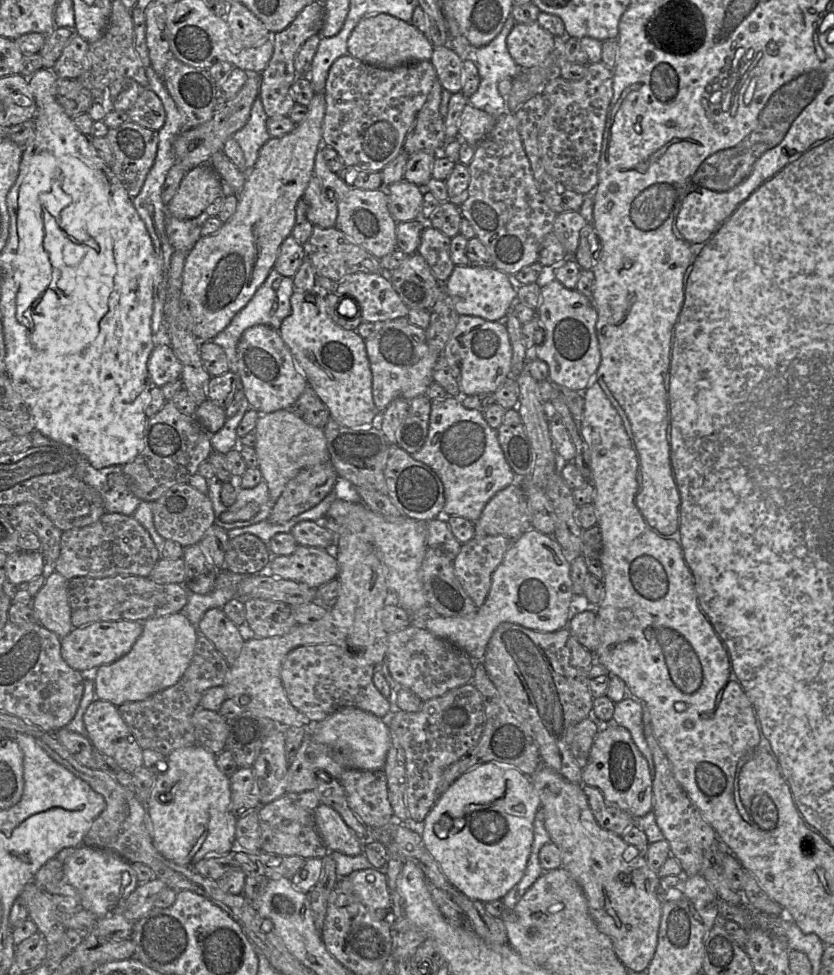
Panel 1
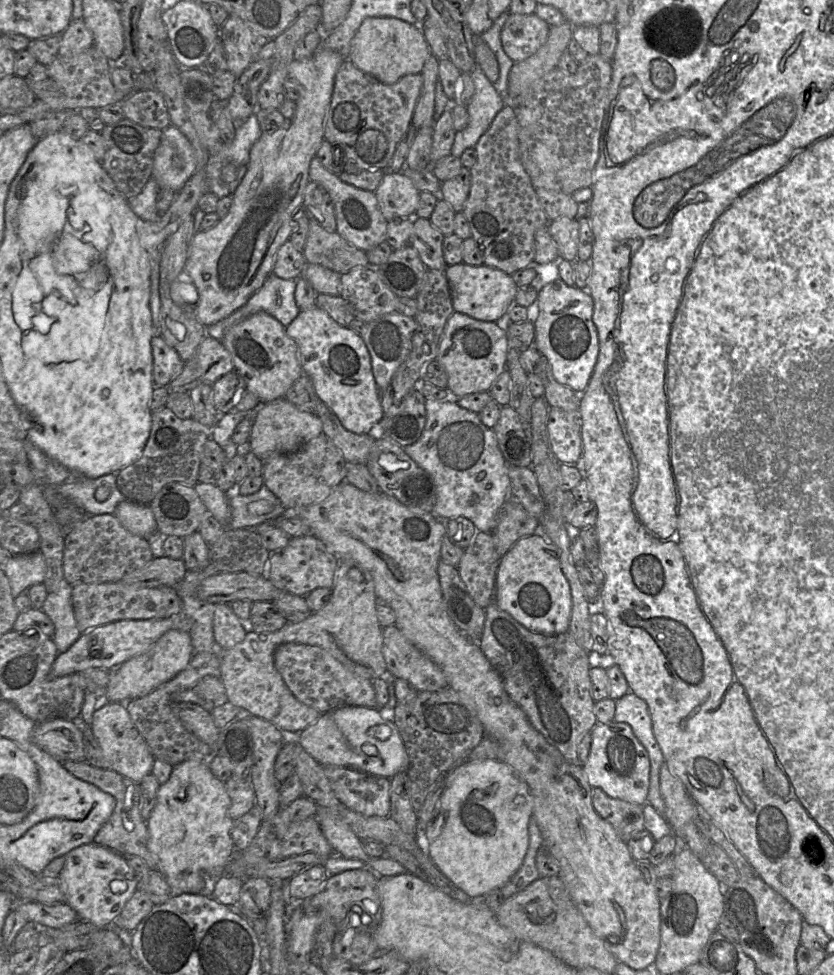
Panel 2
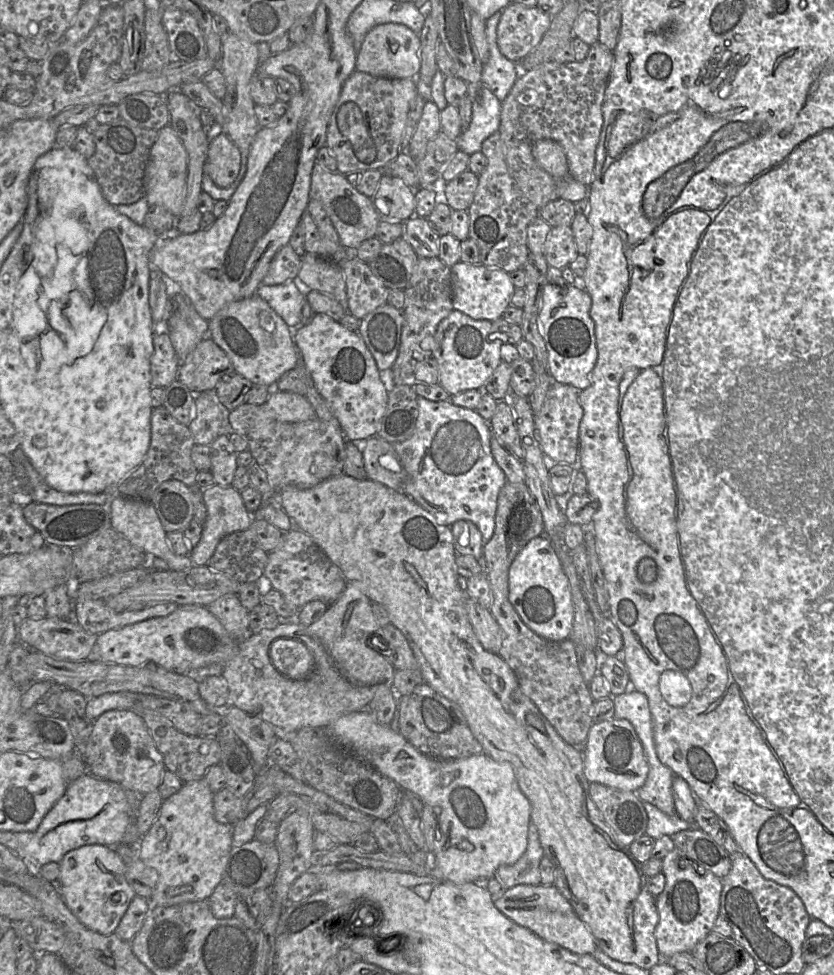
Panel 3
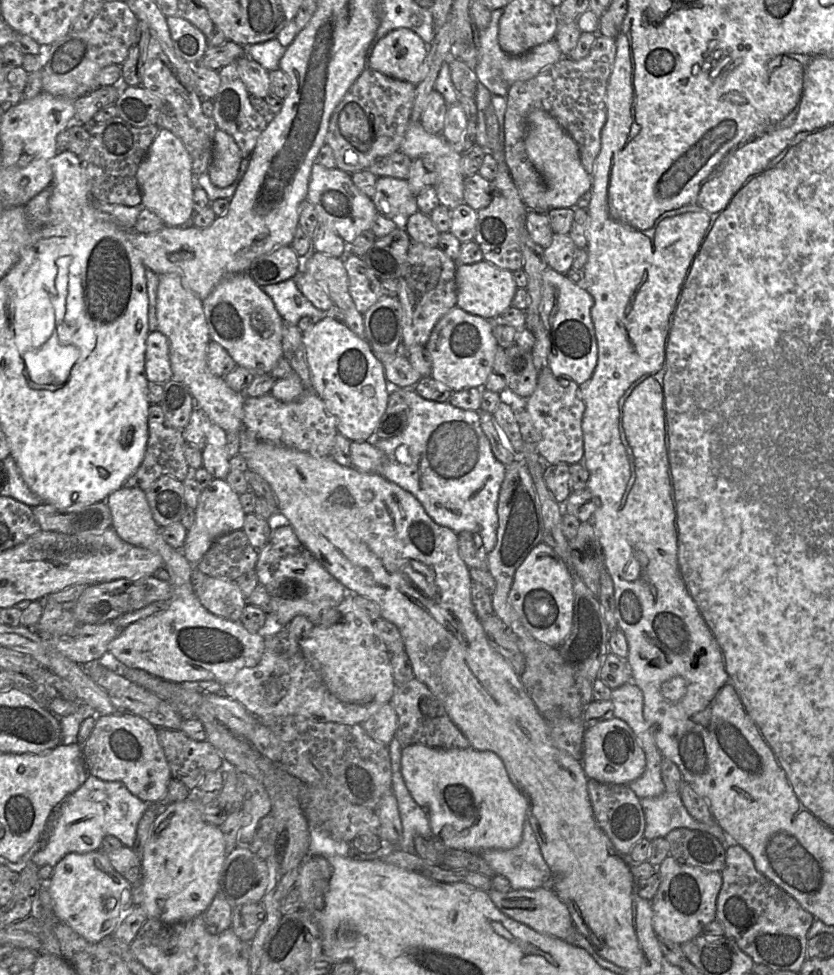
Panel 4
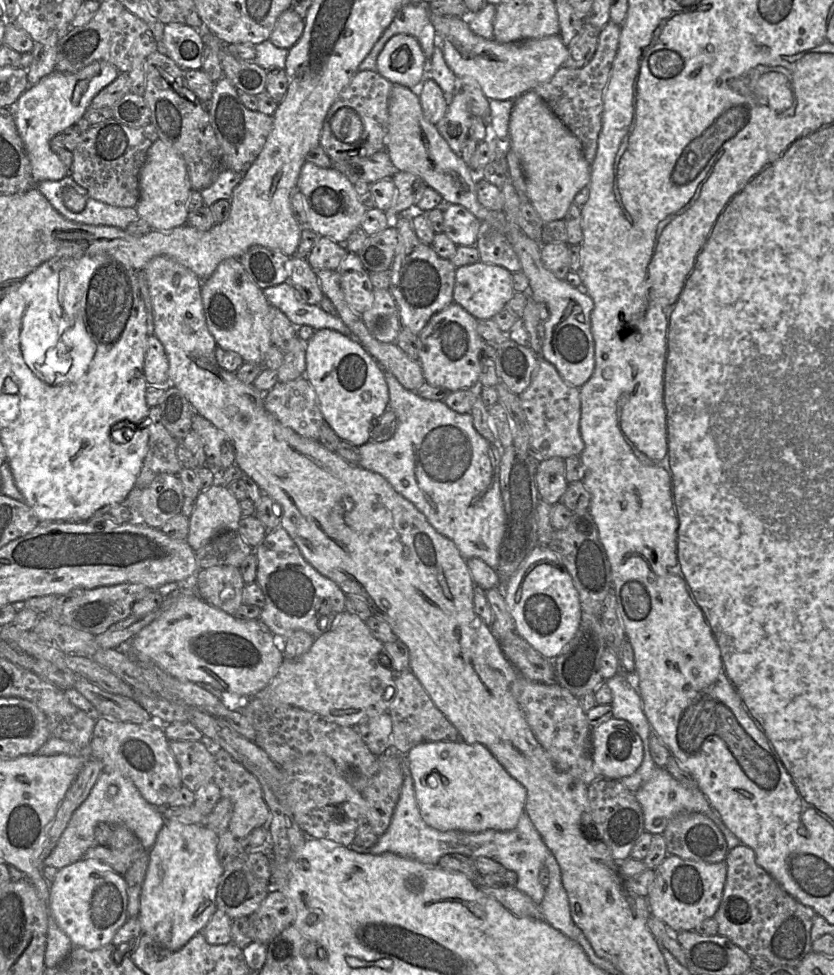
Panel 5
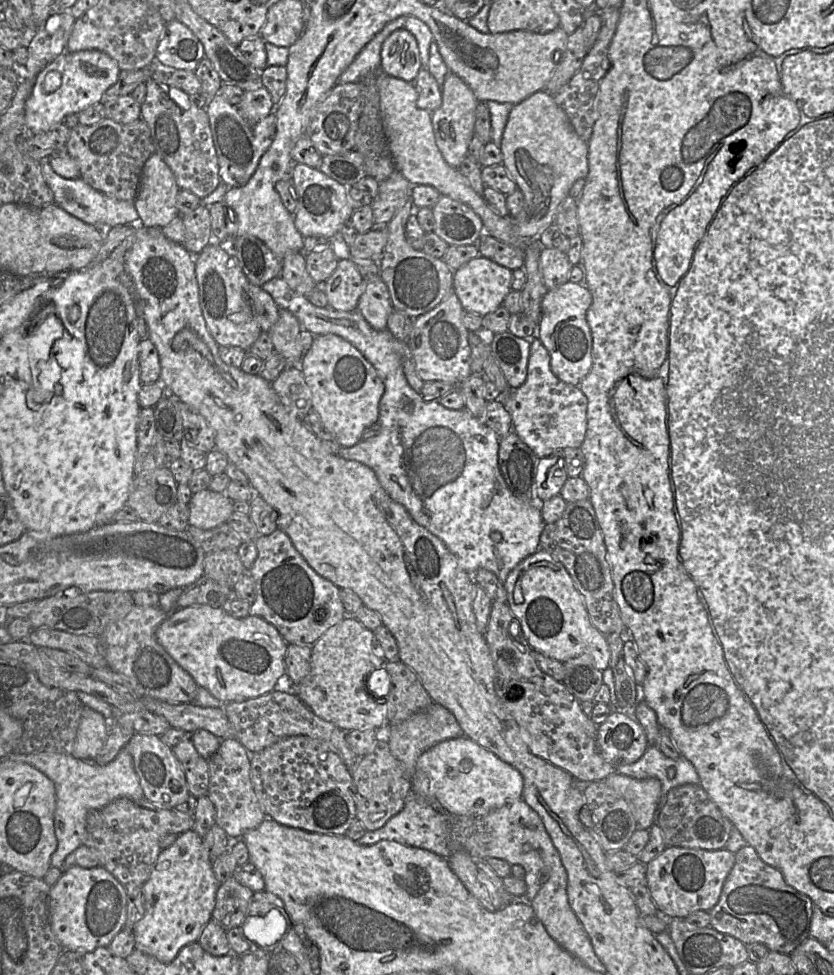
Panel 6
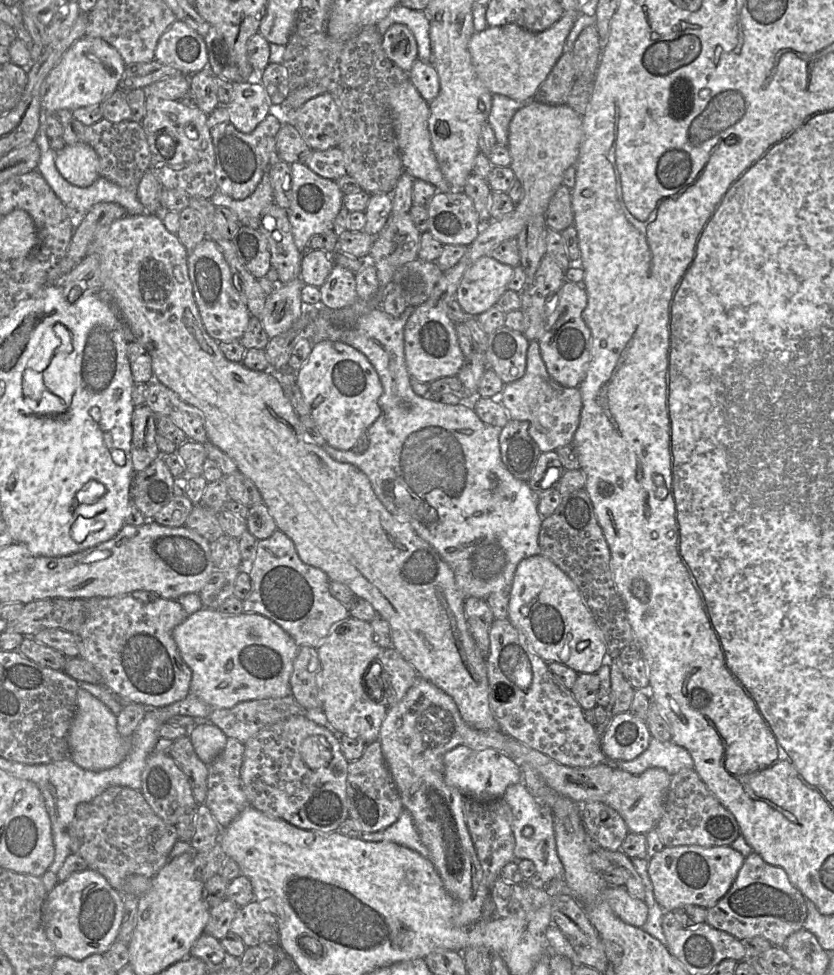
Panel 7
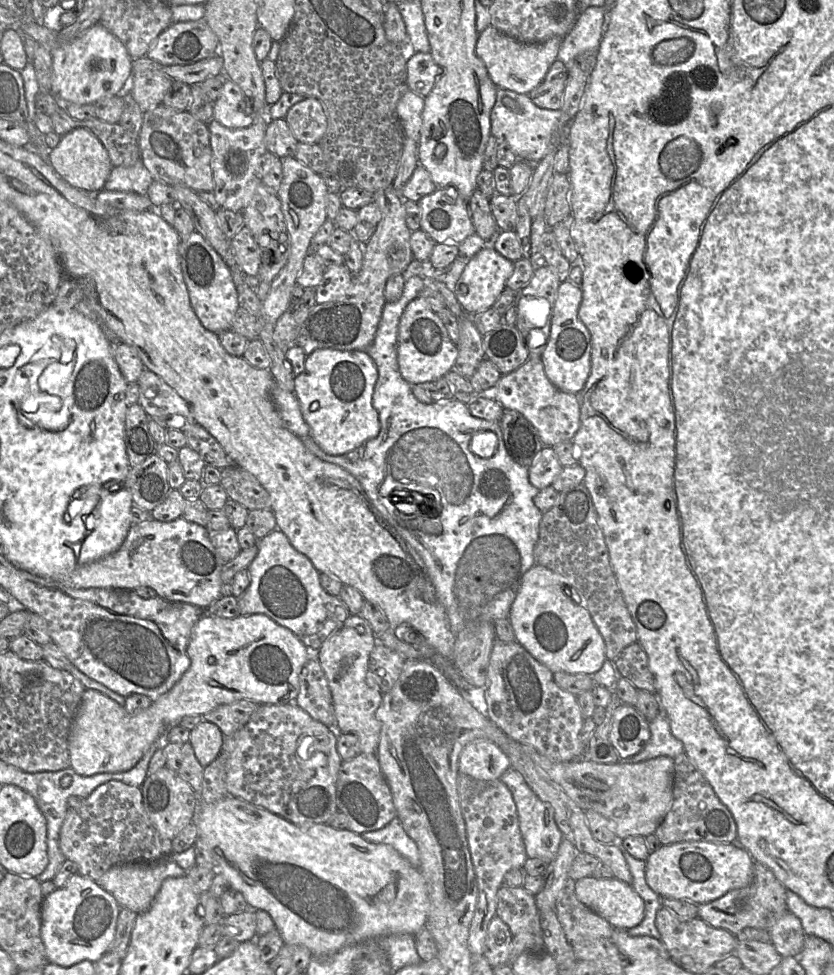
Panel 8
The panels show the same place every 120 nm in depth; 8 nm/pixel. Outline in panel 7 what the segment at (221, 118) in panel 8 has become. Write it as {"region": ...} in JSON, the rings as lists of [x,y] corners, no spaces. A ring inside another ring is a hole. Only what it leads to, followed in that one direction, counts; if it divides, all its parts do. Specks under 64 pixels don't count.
{"region":[[[260,82],[232,84],[232,96],[225,105],[230,122],[238,131],[251,133],[269,114],[271,101]]]}

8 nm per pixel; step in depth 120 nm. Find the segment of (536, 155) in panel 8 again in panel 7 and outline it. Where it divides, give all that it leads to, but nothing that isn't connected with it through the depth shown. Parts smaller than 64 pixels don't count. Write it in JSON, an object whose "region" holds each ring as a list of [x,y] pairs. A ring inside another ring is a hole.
{"region":[[[501,94],[492,95],[492,106],[487,122],[494,131],[497,144],[505,147],[508,146],[510,122],[515,113],[526,103],[513,100]]]}

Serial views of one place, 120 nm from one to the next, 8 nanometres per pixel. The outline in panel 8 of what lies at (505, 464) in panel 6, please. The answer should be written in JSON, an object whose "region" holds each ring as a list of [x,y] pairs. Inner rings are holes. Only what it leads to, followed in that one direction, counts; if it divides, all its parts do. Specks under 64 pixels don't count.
{"region":[[[504,409],[499,420],[505,446],[518,464],[530,467],[544,447],[537,429],[519,411]]]}

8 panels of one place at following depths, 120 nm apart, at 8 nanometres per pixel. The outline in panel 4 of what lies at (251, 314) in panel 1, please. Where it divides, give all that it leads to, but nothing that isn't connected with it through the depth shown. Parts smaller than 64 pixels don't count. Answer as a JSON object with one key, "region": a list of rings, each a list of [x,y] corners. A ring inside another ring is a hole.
{"region":[[[294,279],[261,288],[271,298],[285,324],[297,326],[302,317],[310,317],[318,322],[327,316],[326,312],[315,308],[300,292]]]}

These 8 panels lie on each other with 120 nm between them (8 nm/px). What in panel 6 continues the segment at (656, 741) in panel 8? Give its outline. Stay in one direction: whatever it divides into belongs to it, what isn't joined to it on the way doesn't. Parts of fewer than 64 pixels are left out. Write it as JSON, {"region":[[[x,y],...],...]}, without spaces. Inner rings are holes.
{"region":[[[649,745],[636,762],[615,766],[615,772],[638,780],[658,779],[661,783],[661,805],[671,789],[685,784],[699,785],[700,782],[696,769],[687,759],[670,759],[654,745]]]}

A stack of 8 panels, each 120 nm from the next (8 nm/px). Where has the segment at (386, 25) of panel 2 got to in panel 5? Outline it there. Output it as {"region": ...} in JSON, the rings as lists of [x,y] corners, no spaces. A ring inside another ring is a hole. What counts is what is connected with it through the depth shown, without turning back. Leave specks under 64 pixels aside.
{"region":[[[411,35],[392,36],[377,57],[377,72],[393,84],[412,89],[427,77],[428,59]]]}

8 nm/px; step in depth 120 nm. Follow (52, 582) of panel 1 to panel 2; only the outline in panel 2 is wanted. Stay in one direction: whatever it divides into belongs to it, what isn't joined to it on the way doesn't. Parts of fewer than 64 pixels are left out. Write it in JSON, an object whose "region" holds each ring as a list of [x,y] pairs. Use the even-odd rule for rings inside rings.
{"region":[[[63,579],[56,591],[48,593],[41,610],[54,624],[52,640],[58,652],[67,651],[82,634],[74,615],[72,585]]]}

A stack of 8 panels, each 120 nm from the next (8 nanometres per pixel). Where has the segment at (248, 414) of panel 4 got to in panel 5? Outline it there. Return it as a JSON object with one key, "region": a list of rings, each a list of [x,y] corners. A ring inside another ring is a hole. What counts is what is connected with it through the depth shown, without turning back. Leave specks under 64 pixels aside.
{"region":[[[304,375],[288,382],[277,382],[263,393],[263,404],[283,426],[318,441],[324,418],[316,393]]]}

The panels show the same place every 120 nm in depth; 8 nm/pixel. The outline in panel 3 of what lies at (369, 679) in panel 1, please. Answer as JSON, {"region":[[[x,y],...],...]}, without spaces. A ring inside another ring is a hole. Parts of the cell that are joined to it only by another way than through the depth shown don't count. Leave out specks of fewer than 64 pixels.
{"region":[[[296,639],[275,640],[270,645],[269,656],[273,666],[289,679],[306,679],[315,668],[312,653],[304,643]]]}

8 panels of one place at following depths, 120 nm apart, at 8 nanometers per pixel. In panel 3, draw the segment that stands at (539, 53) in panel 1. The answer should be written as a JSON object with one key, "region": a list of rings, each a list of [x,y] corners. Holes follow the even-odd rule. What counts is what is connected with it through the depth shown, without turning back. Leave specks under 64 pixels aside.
{"region":[[[511,2],[503,10],[497,26],[500,52],[514,63],[519,63],[542,40],[550,27],[552,16],[535,7]]]}

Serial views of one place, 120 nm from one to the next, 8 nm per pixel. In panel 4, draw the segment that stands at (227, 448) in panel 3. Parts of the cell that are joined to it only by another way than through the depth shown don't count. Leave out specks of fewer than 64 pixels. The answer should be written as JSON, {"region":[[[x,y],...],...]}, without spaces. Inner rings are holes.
{"region":[[[211,424],[207,432],[207,444],[202,451],[203,467],[213,478],[226,479],[230,468],[227,451],[227,433],[217,424]]]}

